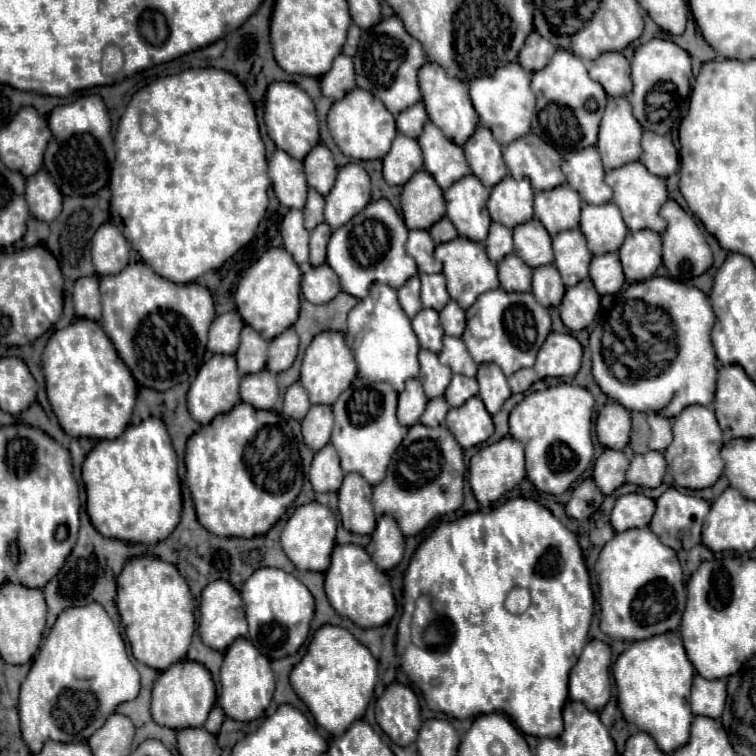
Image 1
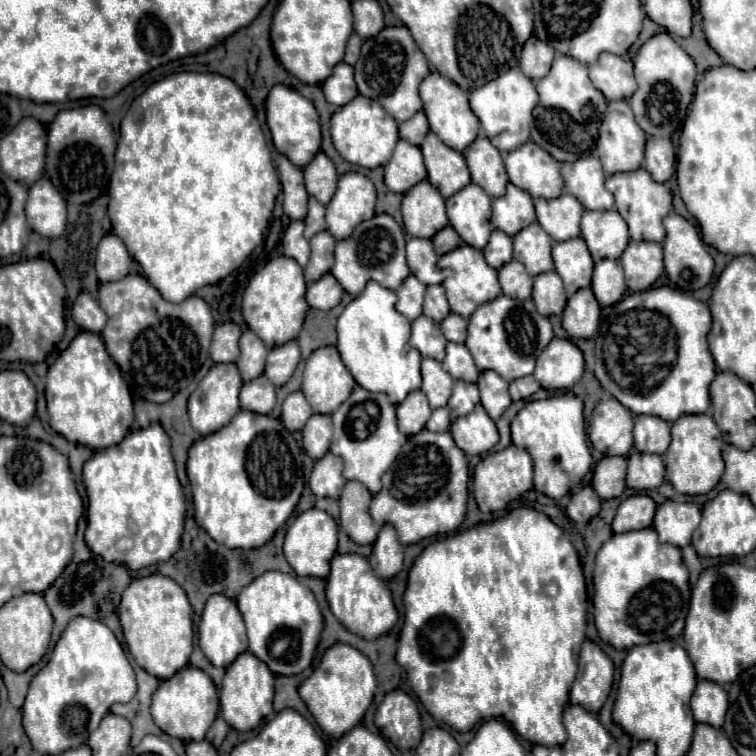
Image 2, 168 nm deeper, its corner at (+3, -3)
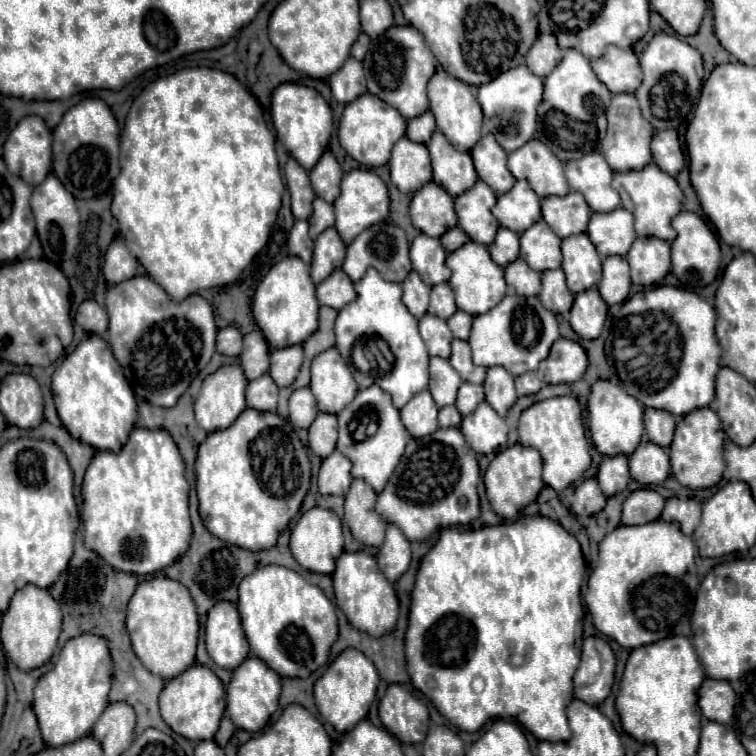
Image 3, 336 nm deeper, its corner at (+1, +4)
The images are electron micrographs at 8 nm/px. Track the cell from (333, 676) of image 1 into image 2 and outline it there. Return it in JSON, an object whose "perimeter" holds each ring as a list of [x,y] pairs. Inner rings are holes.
{"perimeter":[[[336,642],[324,652],[320,664],[314,668],[312,676],[300,684],[298,692],[316,718],[318,726],[326,734],[340,738],[364,718],[364,712],[372,704],[376,692],[376,676],[370,660],[362,652],[352,648],[350,644]]]}

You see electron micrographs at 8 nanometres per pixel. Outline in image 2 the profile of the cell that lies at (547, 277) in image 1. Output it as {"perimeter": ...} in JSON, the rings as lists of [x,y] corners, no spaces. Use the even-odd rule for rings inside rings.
{"perimeter":[[[544,272],[534,278],[534,290],[532,300],[536,304],[536,310],[544,316],[560,316],[566,306],[566,294],[562,286],[562,278],[554,272]]]}

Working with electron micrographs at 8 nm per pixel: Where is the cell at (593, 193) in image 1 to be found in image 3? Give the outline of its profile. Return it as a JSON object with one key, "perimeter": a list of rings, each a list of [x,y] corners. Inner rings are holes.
{"perimeter":[[[592,153],[592,155],[584,155],[584,159],[578,159],[576,163],[566,163],[564,165],[564,175],[568,179],[568,185],[574,191],[580,191],[584,195],[584,199],[588,199],[588,205],[592,207],[594,213],[608,213],[620,207],[620,195],[616,195],[616,191],[612,189],[612,169],[608,167],[606,159],[600,153]]]}

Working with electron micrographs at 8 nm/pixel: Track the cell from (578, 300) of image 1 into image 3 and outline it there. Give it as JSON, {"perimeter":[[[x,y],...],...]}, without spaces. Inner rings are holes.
{"perimeter":[[[596,287],[592,291],[584,291],[584,295],[576,295],[576,303],[570,311],[570,325],[582,339],[598,339],[608,315],[608,305],[600,299]]]}

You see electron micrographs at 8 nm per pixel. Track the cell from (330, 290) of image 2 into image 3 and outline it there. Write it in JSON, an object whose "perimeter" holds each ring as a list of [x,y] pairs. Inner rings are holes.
{"perimeter":[[[340,269],[340,271],[334,271],[324,283],[316,285],[316,295],[320,305],[340,311],[344,305],[356,299],[356,289],[352,279],[348,279],[348,275]]]}

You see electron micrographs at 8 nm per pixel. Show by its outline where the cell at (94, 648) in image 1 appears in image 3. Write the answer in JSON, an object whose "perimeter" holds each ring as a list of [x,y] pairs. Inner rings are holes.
{"perimeter":[[[78,635],[72,639],[72,643],[66,643],[58,663],[54,669],[40,677],[36,689],[34,689],[34,711],[40,723],[40,731],[44,737],[44,743],[50,747],[60,747],[66,743],[72,743],[80,737],[86,737],[92,731],[92,725],[102,715],[102,711],[108,707],[108,691],[112,681],[112,665],[108,647],[104,647],[104,639],[96,639],[96,635]]]}

